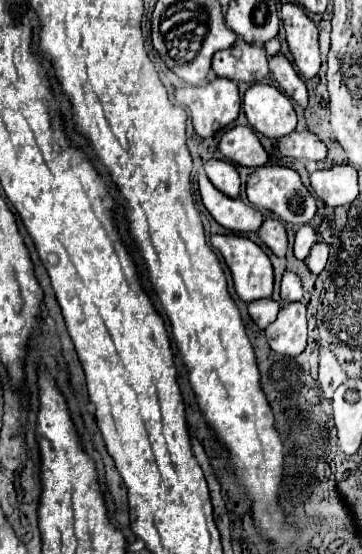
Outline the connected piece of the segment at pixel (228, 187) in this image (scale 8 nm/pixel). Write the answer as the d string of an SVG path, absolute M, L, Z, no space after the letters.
M213 158L205 164L205 174L213 182L213 186L219 188L221 192L225 192L227 196L231 196L231 198L239 196L241 182L239 182L239 172L233 162Z

